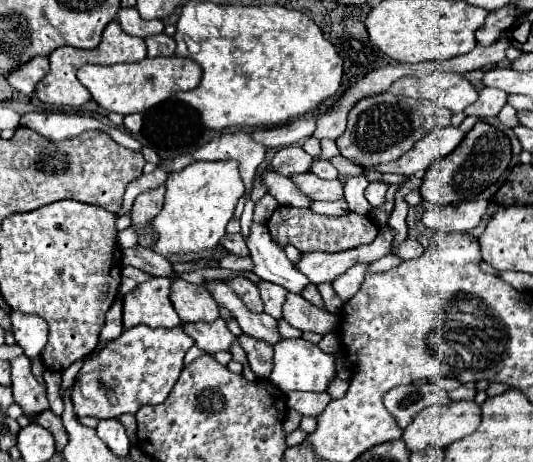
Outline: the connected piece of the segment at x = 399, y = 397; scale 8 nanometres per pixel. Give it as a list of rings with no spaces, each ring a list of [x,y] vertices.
[[[435,383],[399,385],[383,395],[383,405],[393,415],[393,419],[401,429],[405,429],[415,419],[415,415],[425,407],[447,405],[447,403],[451,403],[451,399]]]

